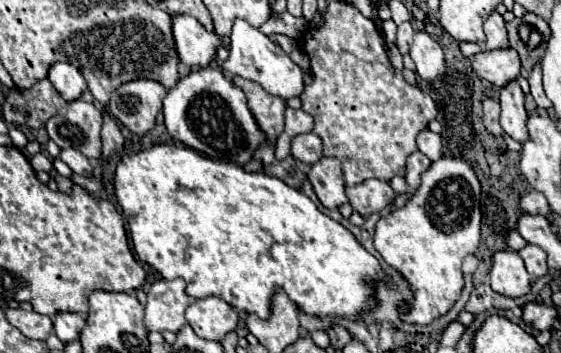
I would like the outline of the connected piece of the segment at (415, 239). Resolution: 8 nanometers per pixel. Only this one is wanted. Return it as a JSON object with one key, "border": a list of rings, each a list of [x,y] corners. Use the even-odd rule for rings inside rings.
{"border":[[[442,157],[434,161],[424,173],[422,173],[422,183],[416,189],[416,193],[406,201],[406,205],[394,209],[390,215],[380,217],[376,223],[376,233],[374,233],[374,247],[382,255],[382,259],[400,271],[404,279],[410,283],[412,291],[412,301],[410,303],[398,303],[400,319],[404,323],[414,323],[414,325],[428,325],[434,319],[442,317],[458,299],[464,279],[460,265],[466,255],[476,253],[478,243],[480,243],[480,181],[474,175],[472,167],[464,159],[448,159]]]}

